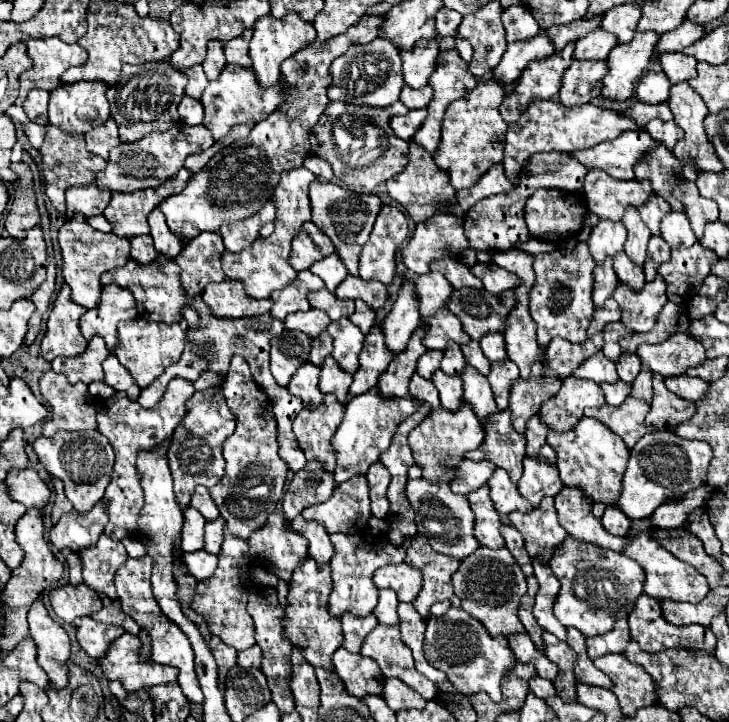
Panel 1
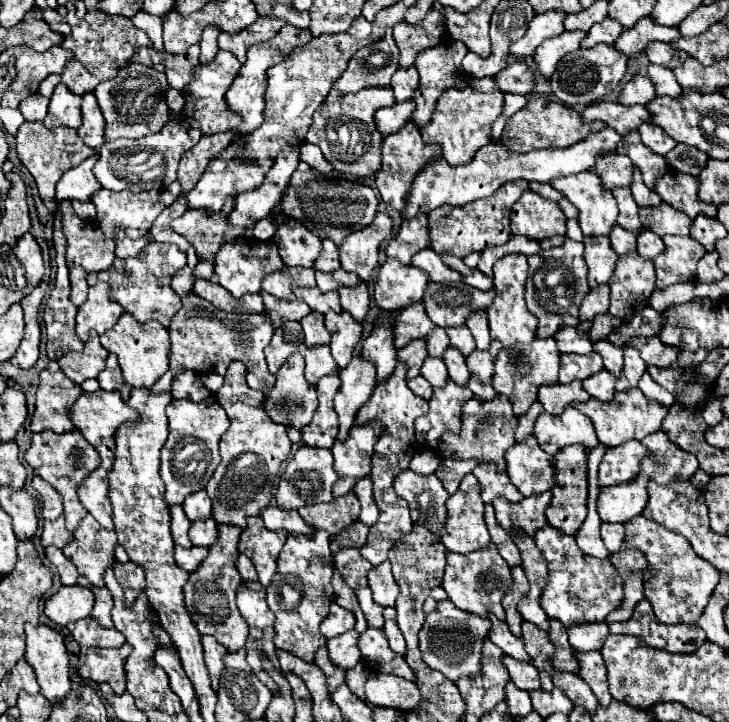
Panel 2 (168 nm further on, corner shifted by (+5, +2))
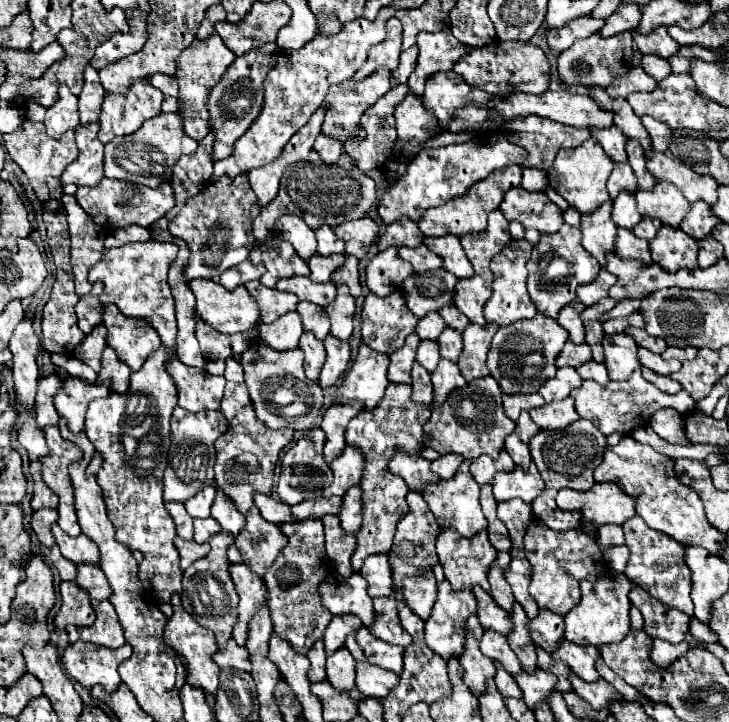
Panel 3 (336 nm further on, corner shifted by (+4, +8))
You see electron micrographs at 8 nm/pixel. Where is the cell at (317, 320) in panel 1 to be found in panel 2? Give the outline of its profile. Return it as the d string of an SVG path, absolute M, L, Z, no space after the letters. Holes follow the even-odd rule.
M261 291L263 303L265 303L265 313L271 317L275 327L281 327L285 321L301 321L305 315L311 313L311 307L307 307L307 303L303 301L283 301L283 299L275 299L273 295L267 295L265 291Z

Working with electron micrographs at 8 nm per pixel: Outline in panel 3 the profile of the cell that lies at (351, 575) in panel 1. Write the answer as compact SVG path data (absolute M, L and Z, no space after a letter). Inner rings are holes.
M332 617L328 629L326 629L324 637L322 637L326 655L332 655L334 651L342 649L348 633L358 631L360 627L364 627L364 625L360 625L360 621L356 621L356 617Z

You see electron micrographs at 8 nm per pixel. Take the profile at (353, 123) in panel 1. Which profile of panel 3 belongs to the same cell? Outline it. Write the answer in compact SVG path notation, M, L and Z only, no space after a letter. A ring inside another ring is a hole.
M386 67L376 69L376 73L368 75L362 81L350 79L340 85L334 85L326 95L326 103L330 107L326 111L322 131L328 133L328 137L332 137L336 141L348 141L348 137L360 137L360 133L356 133L356 121L360 121L360 113L364 113L364 109L368 109L368 105L372 105L372 101L378 101L384 93L388 93L388 89L390 89L390 71Z

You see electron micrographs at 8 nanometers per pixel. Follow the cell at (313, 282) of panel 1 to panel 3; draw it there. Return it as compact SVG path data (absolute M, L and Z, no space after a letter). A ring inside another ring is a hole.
M276 237L256 241L250 251L250 258L251 261L259 261L266 267L266 273L260 279L264 287L274 287L276 281L284 277L308 275L306 261L296 257L296 251L292 249L292 245Z

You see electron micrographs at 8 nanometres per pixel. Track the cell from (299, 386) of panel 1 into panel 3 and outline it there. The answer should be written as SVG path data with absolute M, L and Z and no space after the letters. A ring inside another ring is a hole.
M254 339L250 347L242 353L240 365L246 375L248 391L258 419L270 429L294 429L306 431L314 425L316 417L322 411L324 393L318 383L310 381L304 375L304 353L300 349L276 351L270 349L262 339Z

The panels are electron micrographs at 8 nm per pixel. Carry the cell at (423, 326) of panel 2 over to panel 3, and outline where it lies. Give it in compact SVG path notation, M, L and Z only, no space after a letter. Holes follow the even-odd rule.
M394 291L386 297L376 297L374 293L368 293L360 319L362 341L370 349L386 355L400 349L404 345L404 339L418 325L416 315L408 313L400 291Z

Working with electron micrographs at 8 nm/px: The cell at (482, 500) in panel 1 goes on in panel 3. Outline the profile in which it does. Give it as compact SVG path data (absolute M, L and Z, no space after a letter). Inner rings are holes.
M462 461L460 469L456 471L456 475L452 479L440 479L438 483L426 485L426 489L422 491L424 501L432 509L440 527L452 527L462 537L472 537L480 529L486 529L486 525L488 525L482 509L480 509L480 503L478 503L480 487L476 485L476 481L472 481L472 475L468 473L468 465L470 465L470 461Z

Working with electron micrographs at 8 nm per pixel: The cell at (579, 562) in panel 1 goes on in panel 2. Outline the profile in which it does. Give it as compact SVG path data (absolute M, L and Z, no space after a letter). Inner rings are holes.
M551 525L539 529L533 539L537 549L545 555L549 567L549 583L541 595L541 607L549 617L559 619L565 627L581 623L599 623L605 621L605 617L621 605L625 593L625 579L611 561L585 555L577 547L575 537L565 535Z

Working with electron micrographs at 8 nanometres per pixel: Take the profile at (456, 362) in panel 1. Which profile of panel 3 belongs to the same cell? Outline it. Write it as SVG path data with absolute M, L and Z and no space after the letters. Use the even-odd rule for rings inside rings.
M432 311L432 313L428 313L426 317L422 317L420 321L418 321L418 327L416 327L416 335L420 337L420 339L438 339L438 335L444 331L444 321L442 321L442 317L436 313L436 311Z

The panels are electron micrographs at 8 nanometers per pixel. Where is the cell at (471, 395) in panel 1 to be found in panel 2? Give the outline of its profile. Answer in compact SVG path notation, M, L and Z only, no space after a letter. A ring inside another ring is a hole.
M449 347L449 349L447 349L447 355L443 355L443 361L445 361L445 365L447 365L449 379L453 379L457 385L465 387L467 381L469 381L469 377L471 377L471 373L469 373L469 369L467 369L467 365L465 365L463 355L459 355L459 351L455 351L453 347Z

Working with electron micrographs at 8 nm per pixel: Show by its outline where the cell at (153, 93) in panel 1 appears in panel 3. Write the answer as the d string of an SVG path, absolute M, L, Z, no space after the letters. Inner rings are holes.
M136 81L126 95L106 95L98 139L106 145L118 135L134 133L146 119L160 113L160 103L162 93L146 81Z

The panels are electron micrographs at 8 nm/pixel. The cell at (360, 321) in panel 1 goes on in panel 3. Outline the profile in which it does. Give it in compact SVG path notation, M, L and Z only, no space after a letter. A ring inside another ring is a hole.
M346 255L346 261L342 267L338 267L334 273L332 273L332 281L340 281L344 285L348 285L352 297L358 297L360 295L360 281L358 281L358 259L352 257L352 255Z

